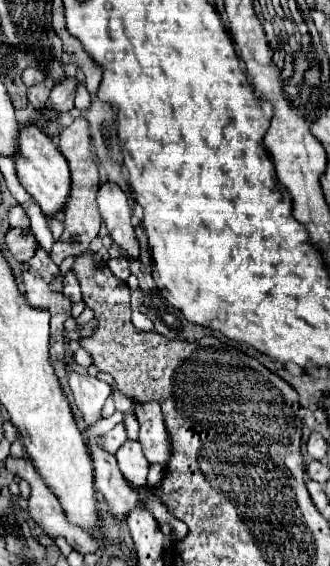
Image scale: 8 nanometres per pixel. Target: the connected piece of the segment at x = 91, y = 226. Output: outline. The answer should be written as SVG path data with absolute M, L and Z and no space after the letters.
M77 117L69 127L65 127L59 135L59 151L69 163L71 169L71 197L69 205L65 207L65 231L61 239L51 249L51 259L55 265L61 265L61 261L69 255L83 255L89 251L91 241L99 235L101 229L101 215L97 209L97 191L99 191L99 167L97 159L93 155L91 135L89 135L89 123L83 117Z

